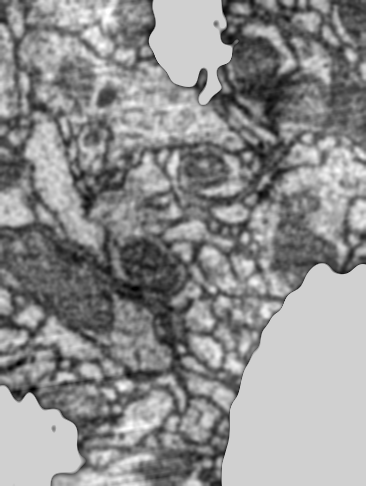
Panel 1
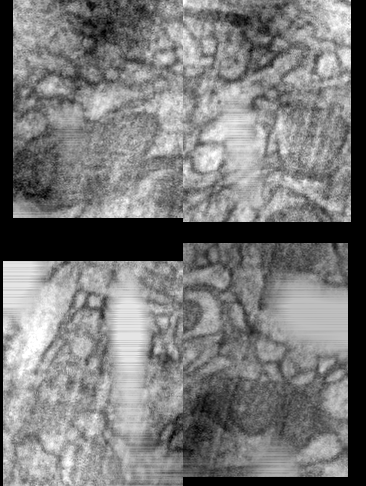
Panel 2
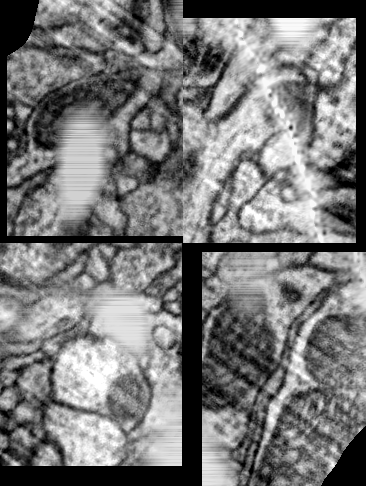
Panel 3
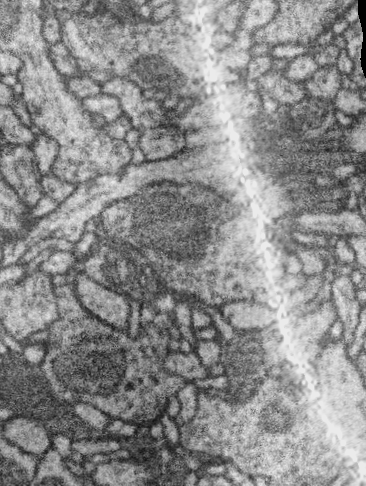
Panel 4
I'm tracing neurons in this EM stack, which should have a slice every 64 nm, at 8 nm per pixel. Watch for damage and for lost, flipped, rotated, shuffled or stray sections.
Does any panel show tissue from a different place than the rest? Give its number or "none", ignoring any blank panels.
3

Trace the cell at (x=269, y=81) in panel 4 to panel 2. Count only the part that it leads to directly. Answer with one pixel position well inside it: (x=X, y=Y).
(x=98, y=99)

